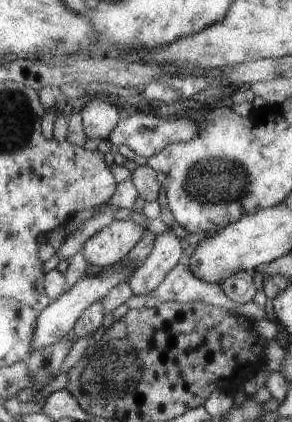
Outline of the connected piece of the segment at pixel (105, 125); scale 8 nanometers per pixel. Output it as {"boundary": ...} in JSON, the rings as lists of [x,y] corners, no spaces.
{"boundary":[[[103,97],[92,99],[80,110],[88,138],[108,139],[121,121],[120,108]]]}

